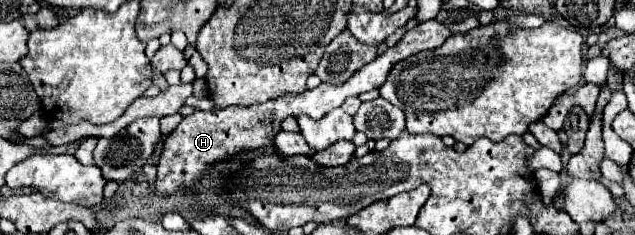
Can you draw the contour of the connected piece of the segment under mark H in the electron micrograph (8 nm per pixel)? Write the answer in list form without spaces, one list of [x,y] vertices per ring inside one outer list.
[[[435,19],[425,21],[425,23],[419,23],[417,27],[413,27],[411,31],[407,31],[405,37],[395,47],[377,55],[371,63],[361,67],[357,73],[353,73],[353,77],[349,77],[341,85],[321,83],[319,87],[309,89],[305,93],[285,95],[285,97],[279,97],[279,99],[273,99],[273,101],[267,101],[261,105],[251,105],[251,107],[227,107],[227,109],[211,109],[211,111],[197,109],[193,115],[185,117],[177,125],[177,129],[165,139],[163,155],[157,165],[157,189],[155,191],[159,195],[177,193],[185,187],[191,187],[201,177],[201,173],[207,169],[209,163],[215,163],[215,161],[225,159],[239,151],[273,145],[273,135],[279,131],[279,125],[285,117],[289,117],[289,115],[297,117],[297,115],[305,113],[313,119],[319,119],[325,113],[329,113],[331,109],[339,107],[347,97],[361,95],[365,91],[381,87],[381,83],[385,83],[385,79],[395,63],[399,63],[405,57],[415,55],[419,51],[439,47],[449,35],[451,35],[451,31],[447,31],[447,27],[441,27],[441,23],[437,23]]]

